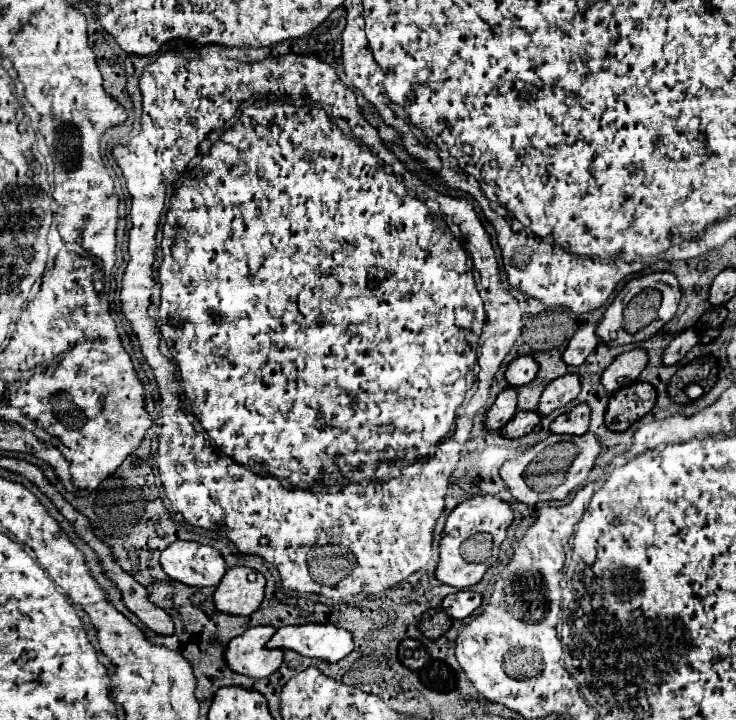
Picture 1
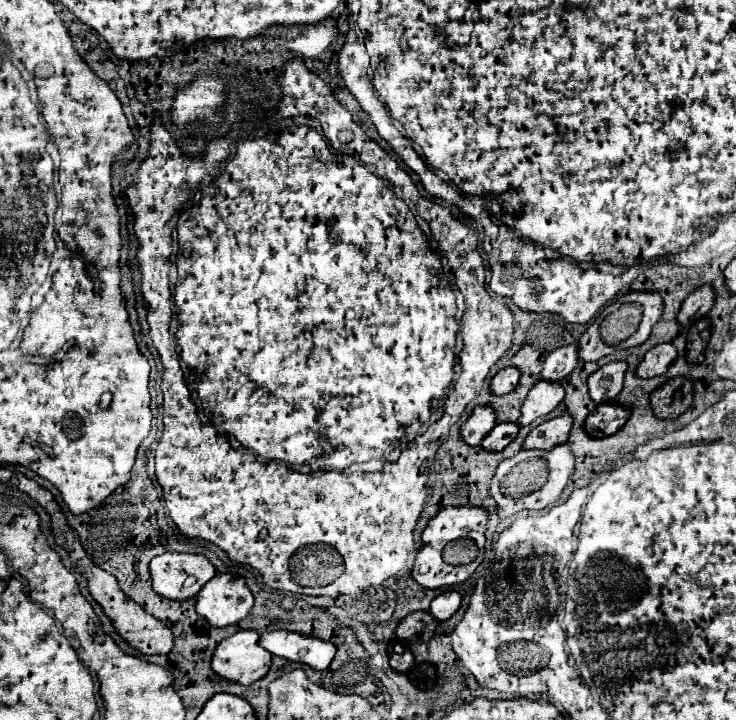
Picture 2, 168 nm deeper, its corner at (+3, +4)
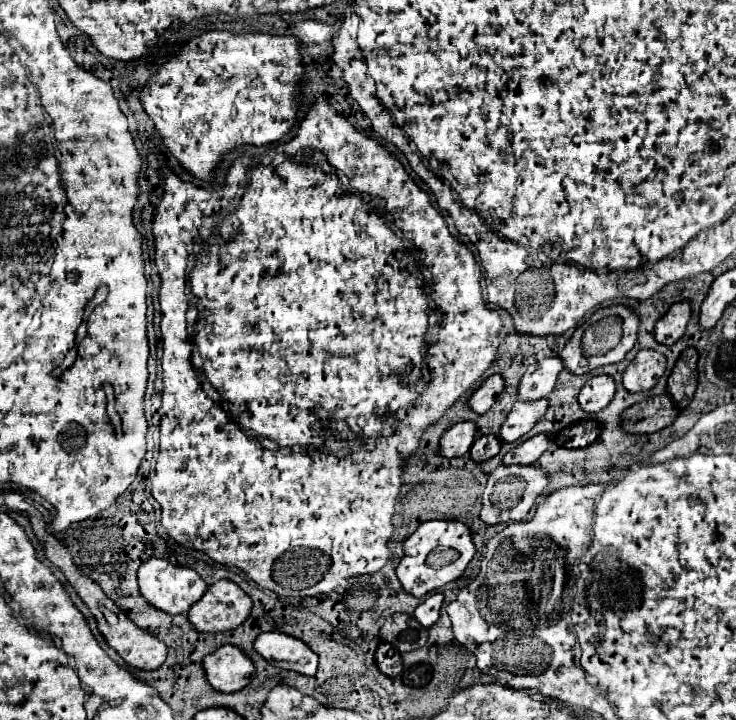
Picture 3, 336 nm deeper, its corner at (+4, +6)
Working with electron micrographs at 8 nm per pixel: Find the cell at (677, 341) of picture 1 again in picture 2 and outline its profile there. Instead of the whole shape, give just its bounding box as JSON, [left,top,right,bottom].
[638,342,676,378]

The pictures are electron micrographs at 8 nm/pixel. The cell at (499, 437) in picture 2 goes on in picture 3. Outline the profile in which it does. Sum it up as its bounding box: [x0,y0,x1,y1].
[469,436,501,462]

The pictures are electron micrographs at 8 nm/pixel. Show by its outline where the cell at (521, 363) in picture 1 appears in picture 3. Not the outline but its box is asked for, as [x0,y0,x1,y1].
[467,374,503,414]

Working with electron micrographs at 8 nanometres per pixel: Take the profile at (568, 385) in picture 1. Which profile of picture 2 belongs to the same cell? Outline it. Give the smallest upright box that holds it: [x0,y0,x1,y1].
[518,380,564,426]

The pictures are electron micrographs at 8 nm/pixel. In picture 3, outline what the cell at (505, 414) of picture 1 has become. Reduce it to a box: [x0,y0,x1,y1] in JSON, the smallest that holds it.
[439,422,475,458]

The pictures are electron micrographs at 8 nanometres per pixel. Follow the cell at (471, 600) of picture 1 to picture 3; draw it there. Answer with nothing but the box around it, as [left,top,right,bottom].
[413,592,443,628]

